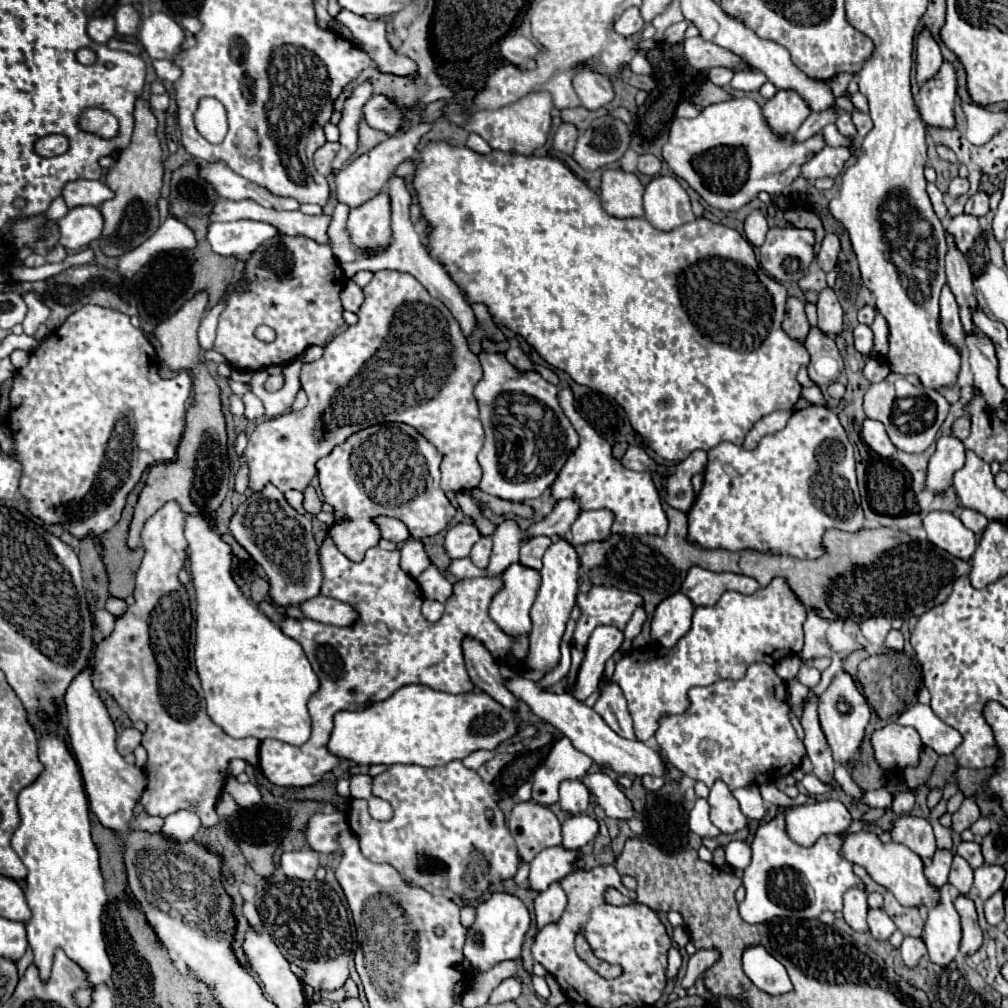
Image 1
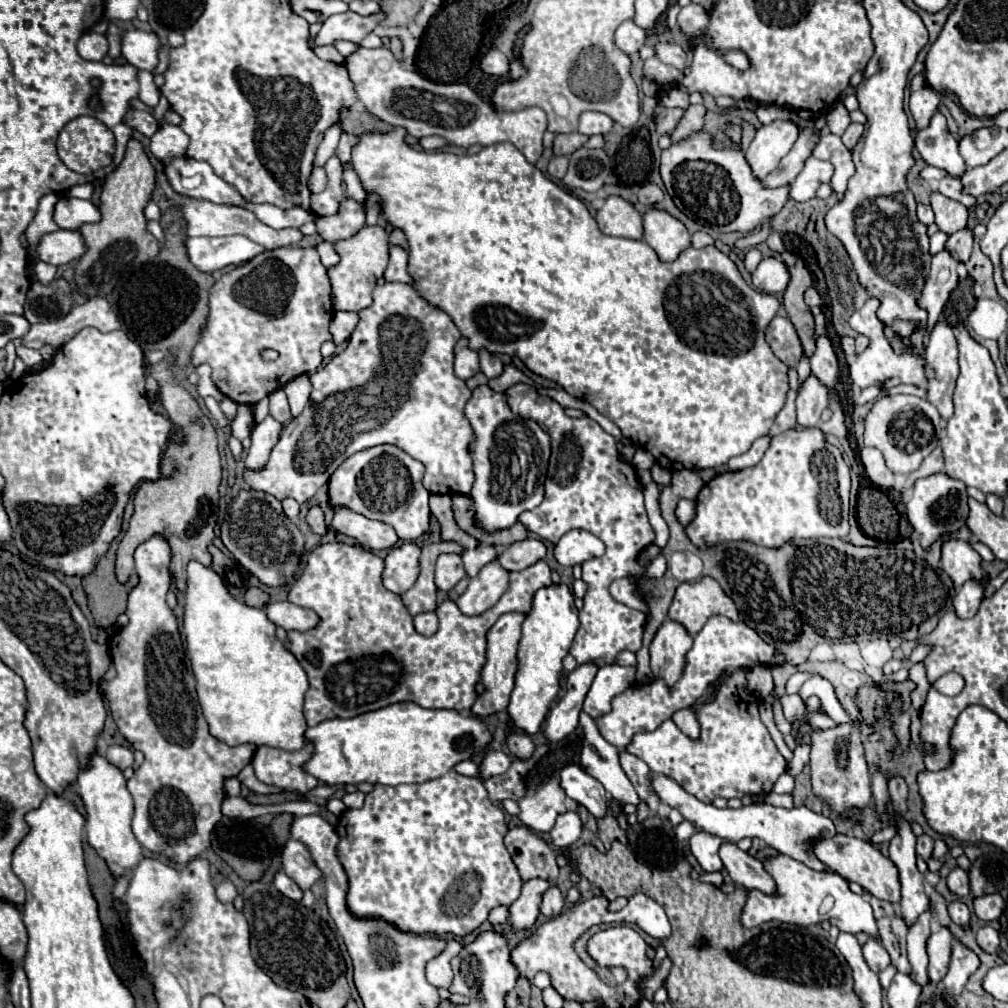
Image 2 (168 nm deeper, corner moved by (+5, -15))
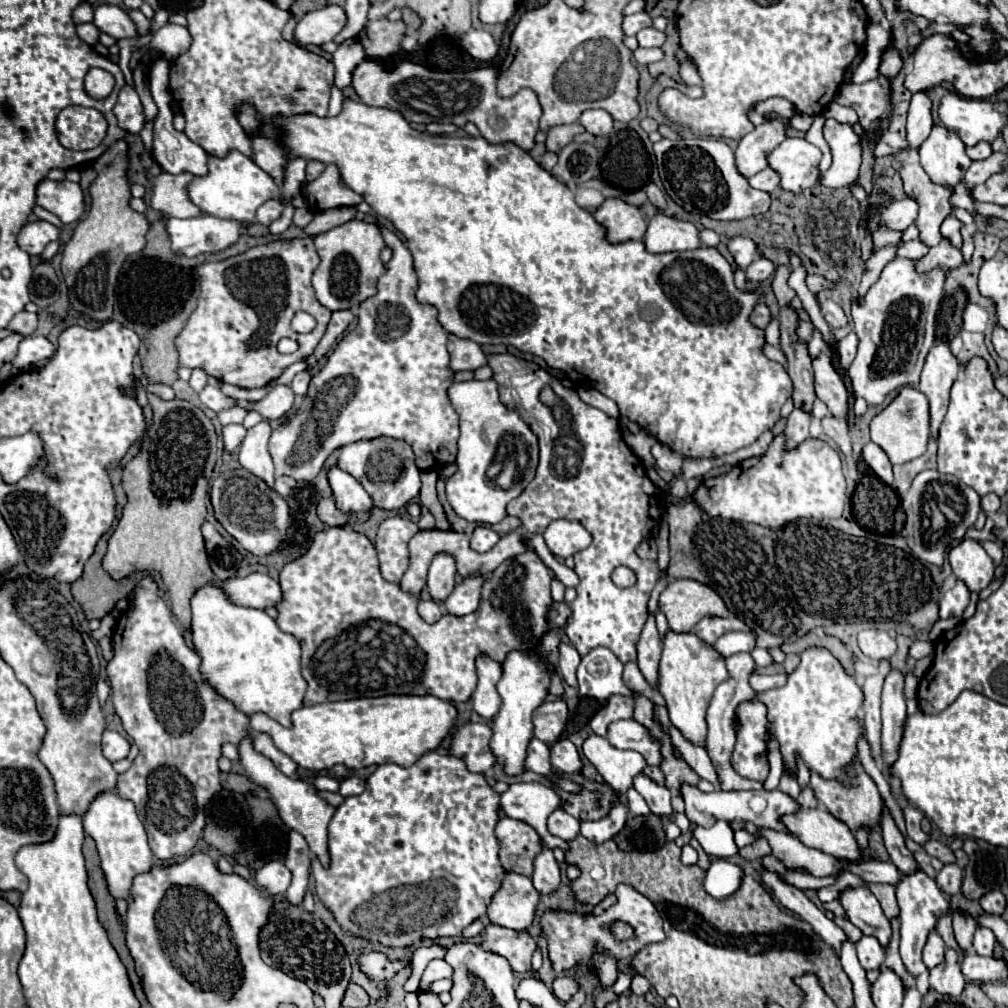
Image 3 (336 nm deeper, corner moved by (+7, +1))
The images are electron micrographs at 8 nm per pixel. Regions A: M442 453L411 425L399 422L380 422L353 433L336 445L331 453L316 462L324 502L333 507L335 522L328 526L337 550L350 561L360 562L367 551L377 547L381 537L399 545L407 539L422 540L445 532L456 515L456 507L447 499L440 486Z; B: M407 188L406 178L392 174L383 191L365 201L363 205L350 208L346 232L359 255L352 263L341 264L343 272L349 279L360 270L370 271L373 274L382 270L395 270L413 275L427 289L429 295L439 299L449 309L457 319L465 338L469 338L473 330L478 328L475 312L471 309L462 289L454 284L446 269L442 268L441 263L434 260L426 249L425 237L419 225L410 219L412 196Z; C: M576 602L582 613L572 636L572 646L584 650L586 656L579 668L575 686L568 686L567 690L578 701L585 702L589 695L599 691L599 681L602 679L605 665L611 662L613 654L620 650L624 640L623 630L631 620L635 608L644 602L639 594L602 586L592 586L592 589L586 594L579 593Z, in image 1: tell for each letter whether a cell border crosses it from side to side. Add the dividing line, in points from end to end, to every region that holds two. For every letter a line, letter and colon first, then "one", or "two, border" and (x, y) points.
A: two, border (382, 536), (374, 519), (377, 516), (386, 515), (397, 518), (406, 527), (410, 537)
B: two, border (384, 189), (388, 195), (391, 208), (391, 238), (388, 247), (375, 255), (359, 255)
C: two, border (622, 630), (613, 624), (600, 624), (588, 636), (584, 649)

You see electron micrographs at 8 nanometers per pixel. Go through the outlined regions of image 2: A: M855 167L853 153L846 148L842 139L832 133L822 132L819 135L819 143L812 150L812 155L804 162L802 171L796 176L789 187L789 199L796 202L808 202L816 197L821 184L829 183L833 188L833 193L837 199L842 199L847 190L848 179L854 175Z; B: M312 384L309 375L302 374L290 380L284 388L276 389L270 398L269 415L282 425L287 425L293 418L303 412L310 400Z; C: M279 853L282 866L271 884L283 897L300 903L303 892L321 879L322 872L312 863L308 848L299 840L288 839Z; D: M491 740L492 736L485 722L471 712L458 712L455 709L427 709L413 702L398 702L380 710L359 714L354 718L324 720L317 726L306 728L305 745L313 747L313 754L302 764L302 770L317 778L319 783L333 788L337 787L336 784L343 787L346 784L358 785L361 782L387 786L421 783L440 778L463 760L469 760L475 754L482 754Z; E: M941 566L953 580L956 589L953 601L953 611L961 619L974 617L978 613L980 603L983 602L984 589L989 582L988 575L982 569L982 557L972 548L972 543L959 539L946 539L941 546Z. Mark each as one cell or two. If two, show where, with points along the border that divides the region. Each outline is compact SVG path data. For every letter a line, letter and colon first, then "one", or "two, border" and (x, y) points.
A: two, border (811, 155), (826, 160), (831, 165), (833, 171), (830, 182)
B: two, border (284, 388), (289, 410), (293, 417)
C: two, border (281, 868), (292, 881), (302, 893)
D: one
E: two, border (985, 576), (980, 580), (968, 579), (956, 590)

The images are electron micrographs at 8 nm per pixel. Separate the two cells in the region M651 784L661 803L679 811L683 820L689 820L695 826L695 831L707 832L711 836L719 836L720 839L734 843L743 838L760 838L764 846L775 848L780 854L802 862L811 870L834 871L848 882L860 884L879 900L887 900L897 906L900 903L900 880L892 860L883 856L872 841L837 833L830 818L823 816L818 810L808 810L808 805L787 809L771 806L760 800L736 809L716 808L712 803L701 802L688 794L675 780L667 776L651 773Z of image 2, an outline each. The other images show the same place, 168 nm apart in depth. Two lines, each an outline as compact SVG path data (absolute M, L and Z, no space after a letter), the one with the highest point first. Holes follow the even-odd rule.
M651 773L651 784L661 803L679 811L683 820L689 820L695 826L695 831L707 832L711 836L719 836L720 839L734 843L743 838L760 838L764 846L775 848L780 854L802 862L811 870L826 871L825 864L820 862L812 852L811 842L812 840L832 838L837 833L836 827L832 820L823 816L820 811L808 810L810 808L808 805L787 809L771 806L766 801L760 800L755 804L742 805L736 809L716 808L712 803L701 802L692 794L688 794L679 784L676 784L675 780L671 780L667 776Z
M836 833L836 835L832 836L832 838L812 840L811 845L812 852L814 852L814 855L818 858L818 860L820 860L820 862L825 864L826 870L838 873L839 876L842 876L842 878L845 878L848 882L856 882L856 884L860 884L862 888L870 892L871 896L879 898L879 900L887 900L888 902L892 902L894 905L899 905L901 897L898 870L889 857L887 858L880 853L875 843L872 841L859 840L858 838L845 834Z

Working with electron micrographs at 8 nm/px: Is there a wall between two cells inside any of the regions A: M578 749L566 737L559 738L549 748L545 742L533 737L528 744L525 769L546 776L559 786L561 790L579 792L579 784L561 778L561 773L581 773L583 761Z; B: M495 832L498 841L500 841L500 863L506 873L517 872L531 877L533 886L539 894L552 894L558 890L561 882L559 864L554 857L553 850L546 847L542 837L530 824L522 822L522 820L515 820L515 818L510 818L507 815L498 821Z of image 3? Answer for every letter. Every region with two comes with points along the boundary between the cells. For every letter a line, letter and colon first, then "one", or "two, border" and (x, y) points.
A: two, border (549, 748), (548, 760), (550, 765), (560, 773)
B: two, border (546, 848), (534, 859), (531, 876)

